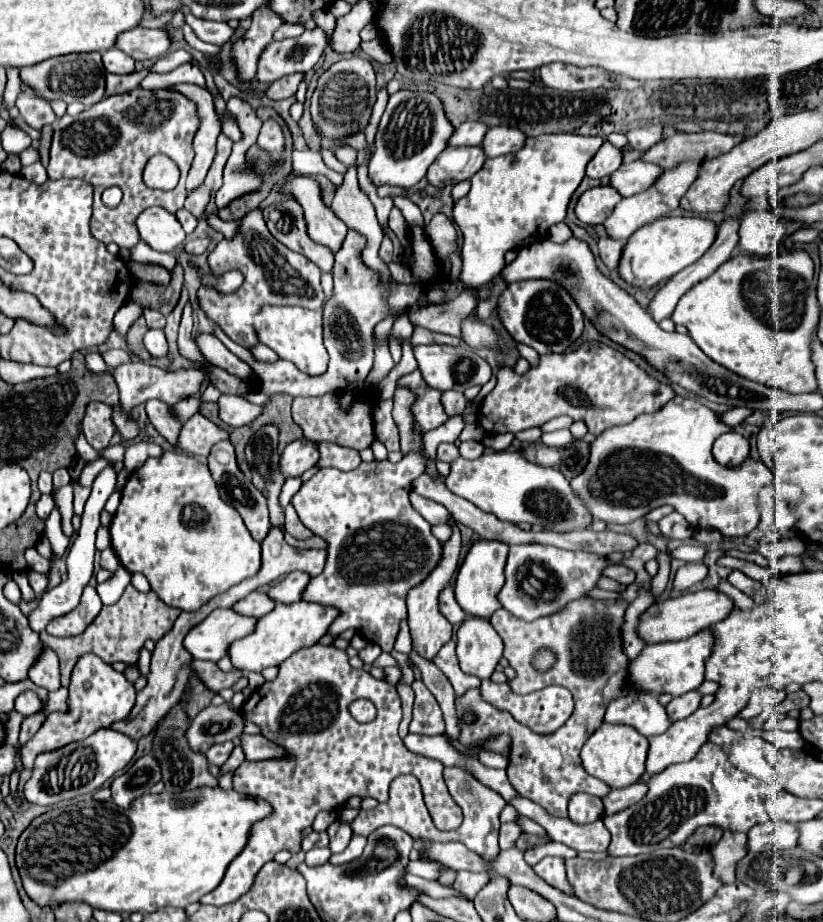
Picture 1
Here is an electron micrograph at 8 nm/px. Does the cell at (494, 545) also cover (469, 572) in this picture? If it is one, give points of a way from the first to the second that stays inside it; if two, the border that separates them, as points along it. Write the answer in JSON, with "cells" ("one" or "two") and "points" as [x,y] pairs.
{"cells":"one","points":[[468,571]]}

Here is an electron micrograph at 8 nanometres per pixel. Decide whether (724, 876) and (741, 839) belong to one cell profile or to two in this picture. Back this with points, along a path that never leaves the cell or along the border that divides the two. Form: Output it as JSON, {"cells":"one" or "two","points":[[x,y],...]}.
{"cells":"one","points":[[729,858]]}

